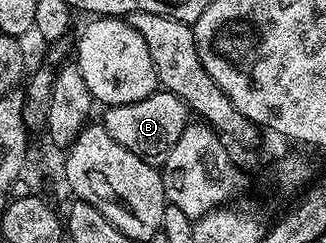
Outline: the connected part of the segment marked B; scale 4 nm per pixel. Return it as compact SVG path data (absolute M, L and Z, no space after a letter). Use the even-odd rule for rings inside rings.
M157 90L138 102L110 104L103 109L102 123L106 134L114 142L126 146L130 154L138 154L147 164L163 165L165 158L174 150L174 142L182 138L182 130L190 123L190 110L174 94Z

